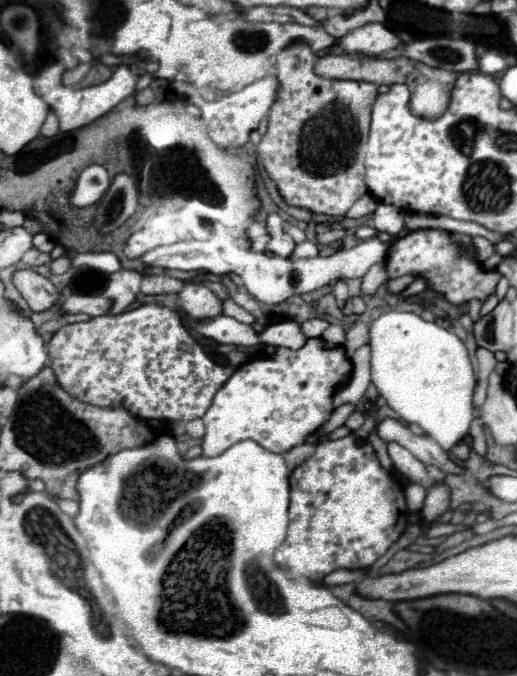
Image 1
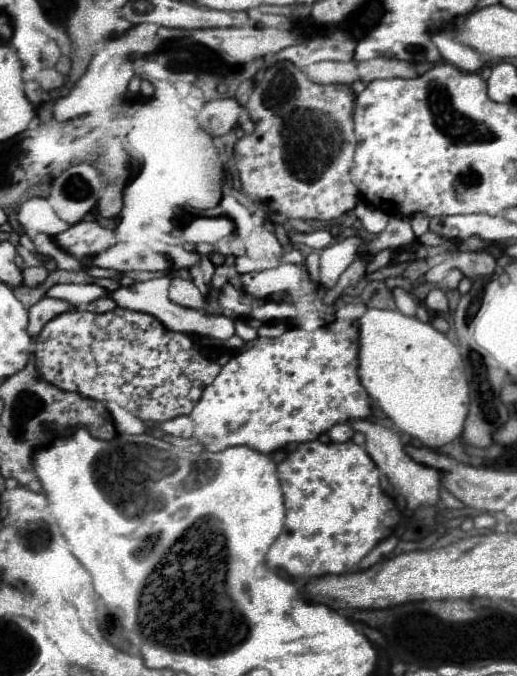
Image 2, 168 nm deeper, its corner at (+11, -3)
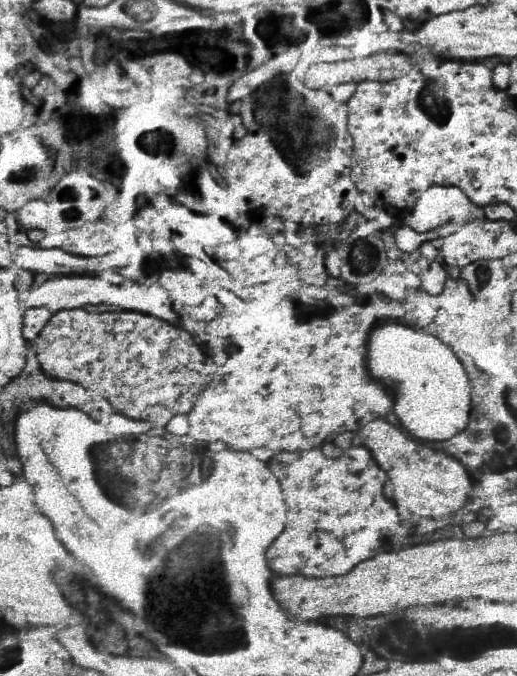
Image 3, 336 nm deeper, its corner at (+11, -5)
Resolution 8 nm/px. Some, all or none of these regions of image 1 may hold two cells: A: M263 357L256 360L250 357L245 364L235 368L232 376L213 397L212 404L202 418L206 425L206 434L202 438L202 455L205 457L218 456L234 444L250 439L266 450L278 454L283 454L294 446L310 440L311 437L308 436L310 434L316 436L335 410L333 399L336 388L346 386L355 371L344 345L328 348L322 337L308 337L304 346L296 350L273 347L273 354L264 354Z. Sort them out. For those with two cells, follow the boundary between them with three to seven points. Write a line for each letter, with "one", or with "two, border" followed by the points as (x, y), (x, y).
A: one

